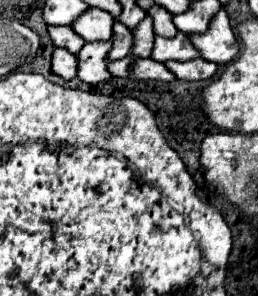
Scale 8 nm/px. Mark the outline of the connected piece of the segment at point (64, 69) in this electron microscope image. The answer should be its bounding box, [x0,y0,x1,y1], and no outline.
[52,48,76,80]

